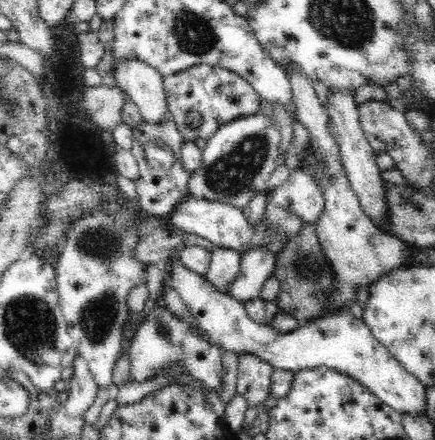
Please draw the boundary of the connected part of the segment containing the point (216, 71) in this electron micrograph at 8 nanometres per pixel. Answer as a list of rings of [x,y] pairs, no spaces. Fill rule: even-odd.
[[[200,64],[187,67],[184,71],[163,78],[163,86],[169,113],[173,116],[174,123],[186,142],[194,142],[198,137],[207,140],[221,125],[260,112],[261,97],[253,85],[242,76],[220,66]],[[194,110],[202,117],[202,123],[197,128],[189,127],[185,120],[186,115]]]

